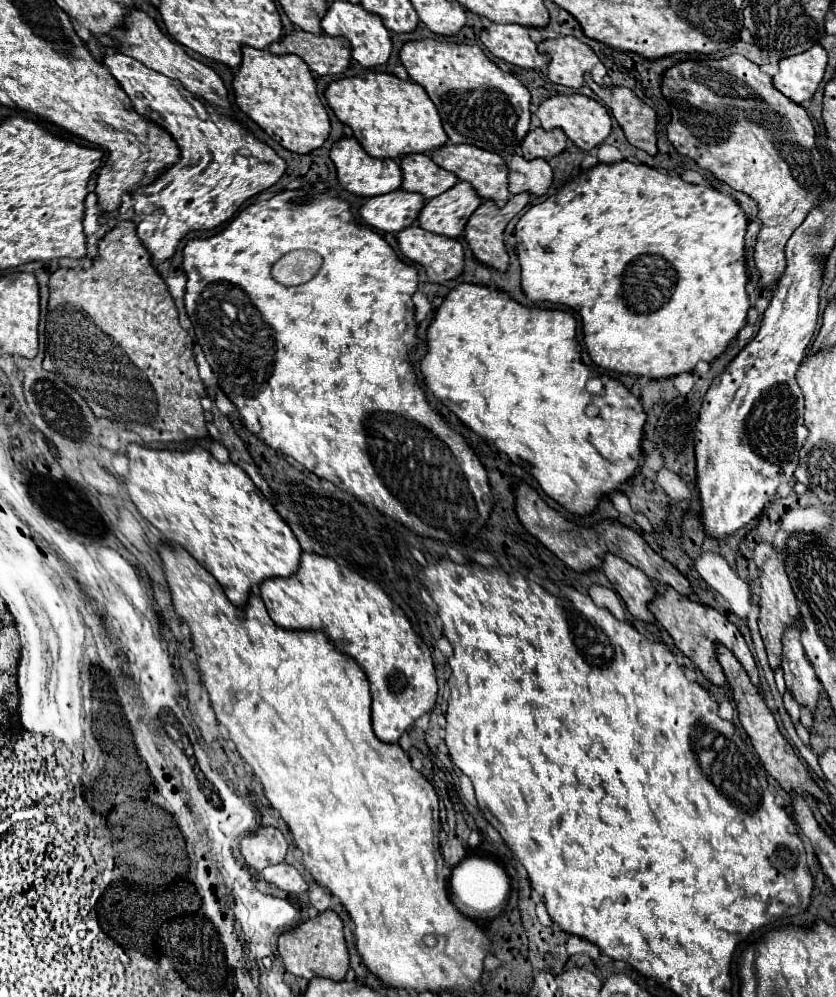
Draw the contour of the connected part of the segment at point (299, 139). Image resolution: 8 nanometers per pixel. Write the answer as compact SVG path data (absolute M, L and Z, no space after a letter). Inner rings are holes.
M243 47L243 63L233 79L233 89L235 89L235 101L239 109L247 113L273 141L277 141L281 147L285 147L291 153L307 155L313 149L319 149L331 133L329 115L317 95L315 77L309 71L309 67L305 67L305 63L297 59L297 55L273 55L267 49Z

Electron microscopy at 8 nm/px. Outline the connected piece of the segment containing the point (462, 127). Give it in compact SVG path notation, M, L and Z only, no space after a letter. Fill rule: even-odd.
M425 39L425 41L411 41L405 43L401 49L401 63L409 73L409 79L421 85L429 99L435 103L443 129L453 145L475 145L485 151L493 151L497 155L511 157L521 153L521 141L531 129L531 95L523 87L523 83L513 75L513 73L503 73L485 53L479 45L457 45L457 43L447 43L447 41L435 41L435 39Z

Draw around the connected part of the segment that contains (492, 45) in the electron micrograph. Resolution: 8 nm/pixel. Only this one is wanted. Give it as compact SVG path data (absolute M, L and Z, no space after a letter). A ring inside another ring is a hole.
M491 23L487 29L483 29L481 43L493 57L521 69L545 69L549 65L547 57L539 55L537 45L531 41L529 29L521 25Z

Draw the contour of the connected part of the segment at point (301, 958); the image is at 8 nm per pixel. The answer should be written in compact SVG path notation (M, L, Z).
M323 911L317 917L307 919L301 925L281 933L277 939L277 951L285 963L285 969L307 981L317 975L333 981L343 981L349 969L349 953L343 937L343 921L335 911Z

